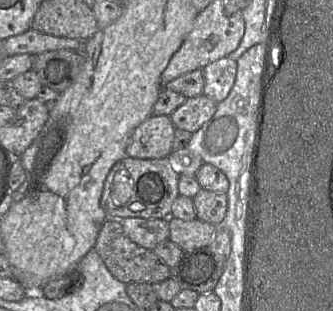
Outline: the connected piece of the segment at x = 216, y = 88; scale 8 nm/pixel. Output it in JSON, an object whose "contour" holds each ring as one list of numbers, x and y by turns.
{"contour":[[228,57,214,61,202,69,204,76,203,95,216,103,223,101,230,93,236,77,237,63]]}

